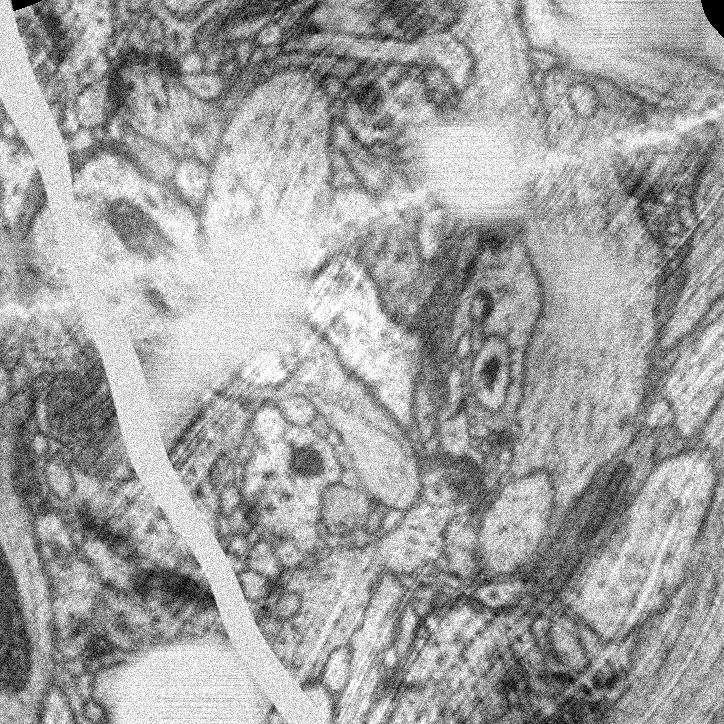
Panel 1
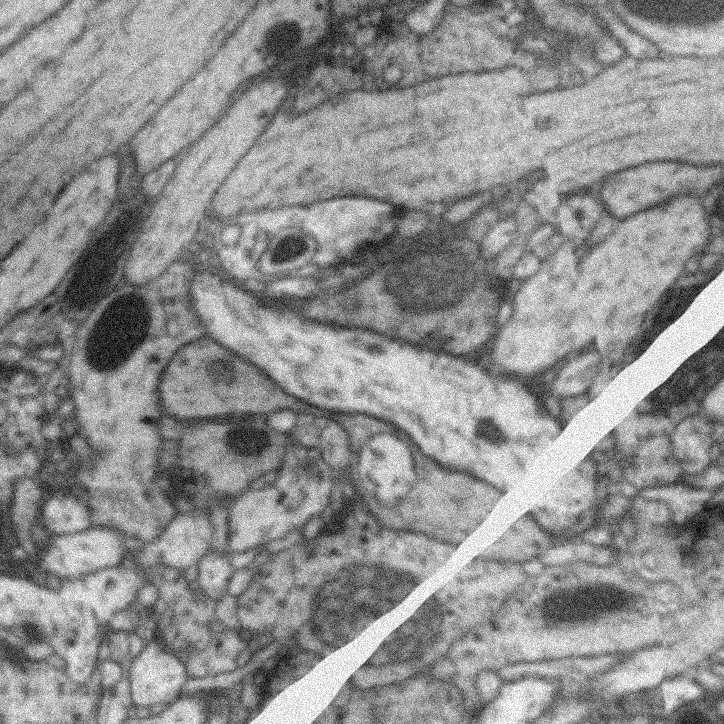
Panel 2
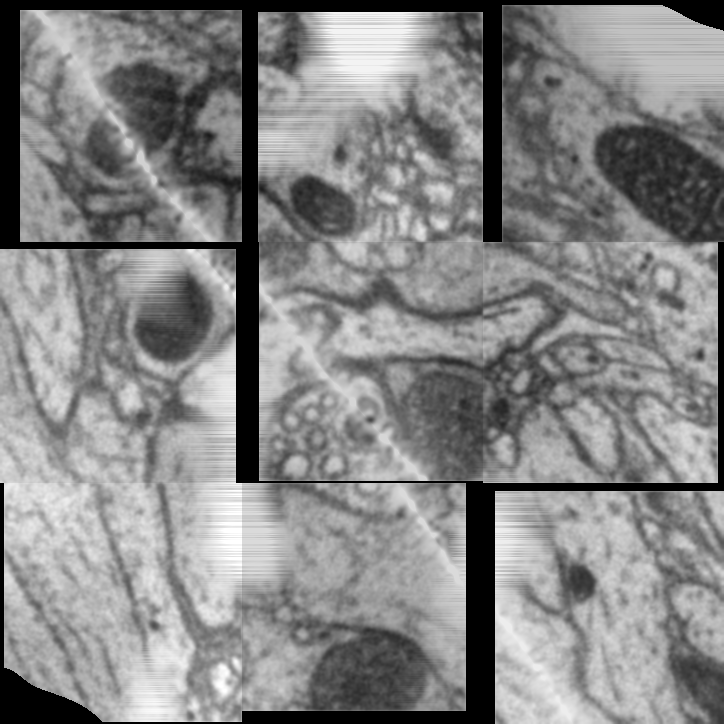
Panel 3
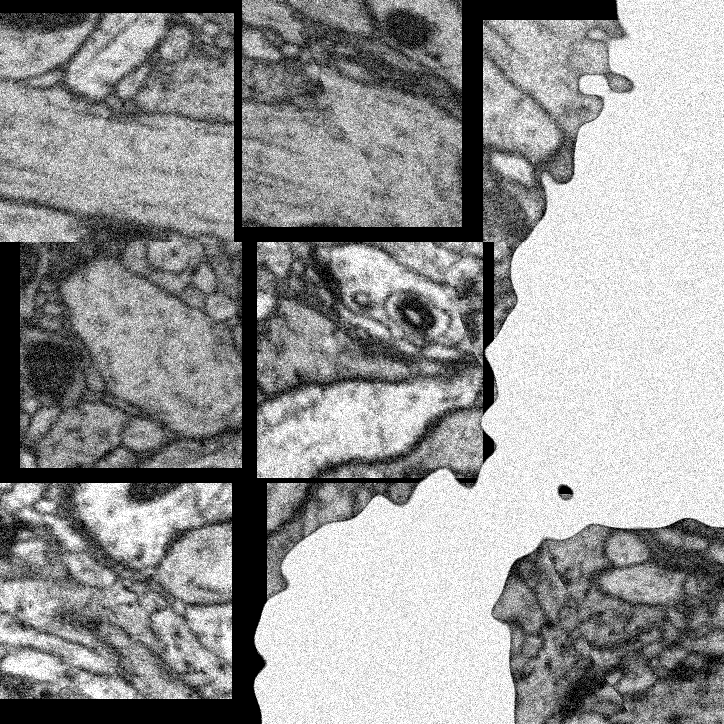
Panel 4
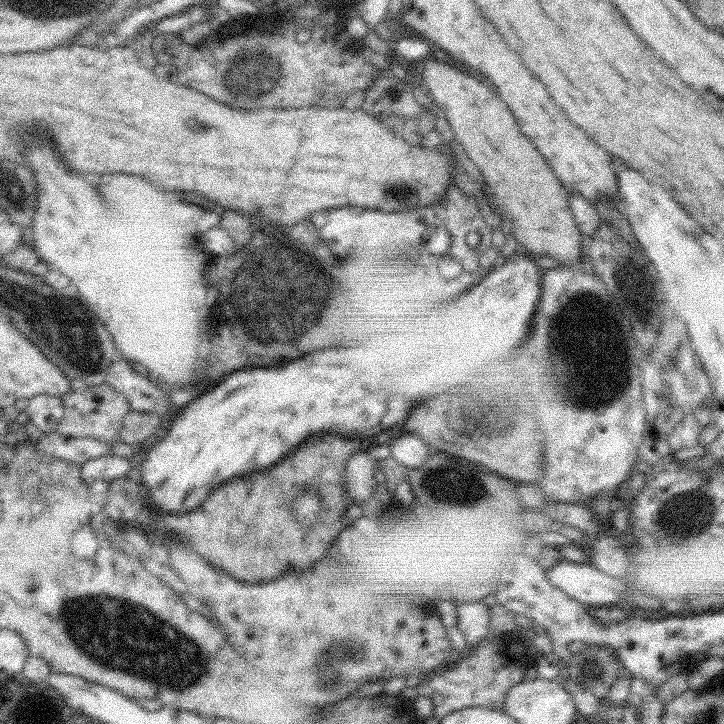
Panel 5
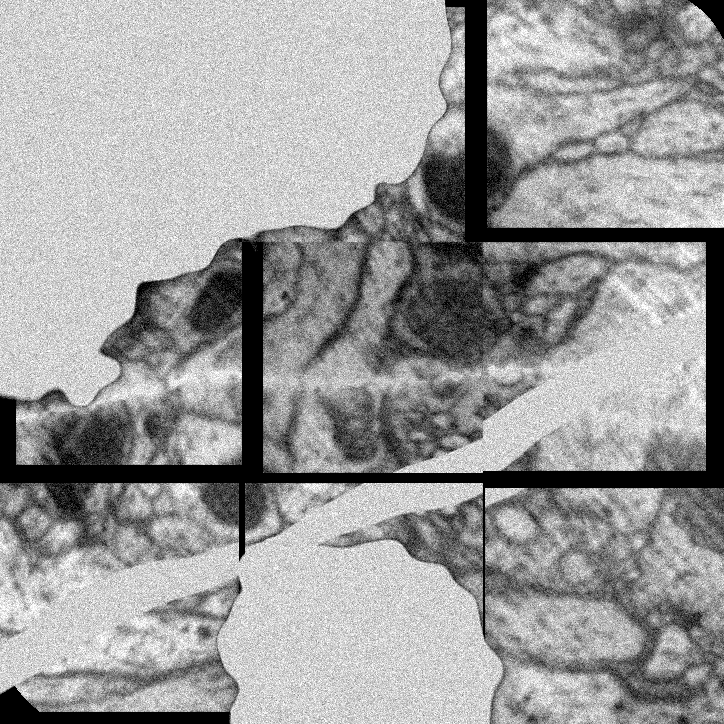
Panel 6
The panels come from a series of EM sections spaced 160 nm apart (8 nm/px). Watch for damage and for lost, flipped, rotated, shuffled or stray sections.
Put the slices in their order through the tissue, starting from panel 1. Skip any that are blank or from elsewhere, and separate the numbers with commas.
1, 4, 2, 5, 3, 6

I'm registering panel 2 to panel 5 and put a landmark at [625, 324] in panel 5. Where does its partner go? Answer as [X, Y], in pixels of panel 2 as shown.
[95, 306]

